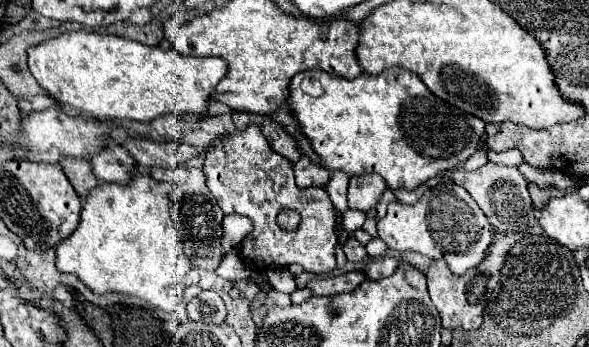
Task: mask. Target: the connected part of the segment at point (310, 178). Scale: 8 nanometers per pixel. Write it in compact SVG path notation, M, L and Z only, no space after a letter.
M302 155L302 157L294 163L294 175L296 175L298 187L326 185L326 183L328 183L328 177L330 177L330 173L328 173L322 165L310 161L310 157L306 157L306 155Z

